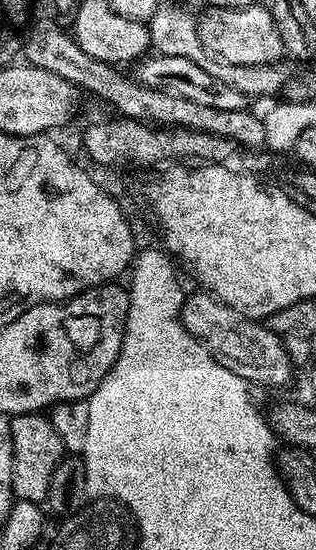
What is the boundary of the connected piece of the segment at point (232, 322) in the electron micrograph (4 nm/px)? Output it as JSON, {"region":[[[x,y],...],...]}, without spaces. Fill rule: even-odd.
{"region":[[[198,289],[186,294],[185,304],[181,307],[181,324],[223,365],[239,377],[249,380],[250,384],[262,383],[265,387],[285,387],[293,379],[295,366],[288,357],[285,340],[276,335],[264,322],[239,317],[226,303],[213,298],[208,291]]]}

